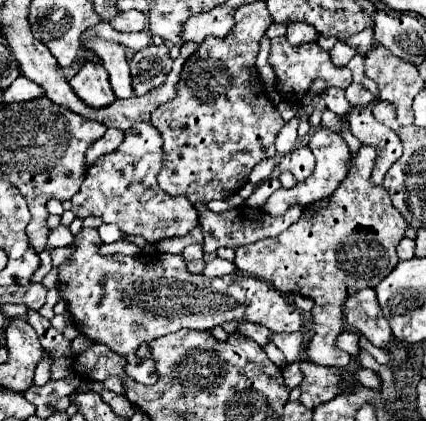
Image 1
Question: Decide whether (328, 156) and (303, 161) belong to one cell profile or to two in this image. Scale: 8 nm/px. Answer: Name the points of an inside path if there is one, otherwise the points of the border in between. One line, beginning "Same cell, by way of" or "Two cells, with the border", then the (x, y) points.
Two cells, with the border (298, 182), (307, 180), (316, 165), (316, 157), (305, 144)

